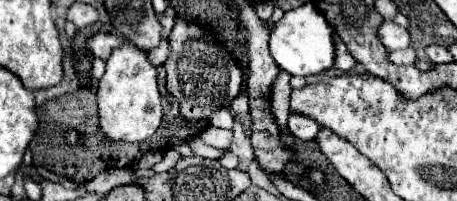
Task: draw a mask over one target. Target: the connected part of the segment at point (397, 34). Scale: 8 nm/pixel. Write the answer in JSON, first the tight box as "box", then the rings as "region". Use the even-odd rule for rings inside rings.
{"box":[378,21,410,51],"region":[[[384,21],[384,23],[378,27],[378,37],[380,37],[382,45],[384,45],[388,51],[410,47],[410,35],[408,35],[408,31],[406,31],[404,27],[392,23],[392,21]]]}

